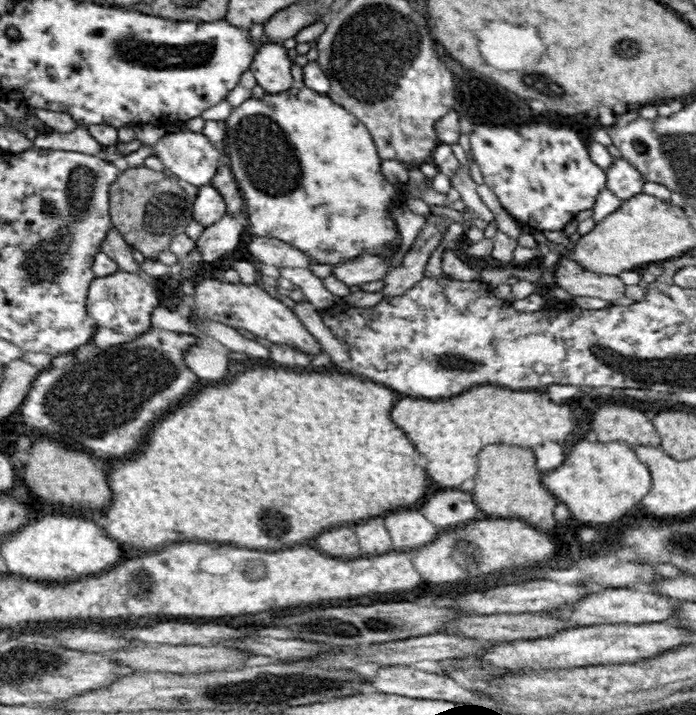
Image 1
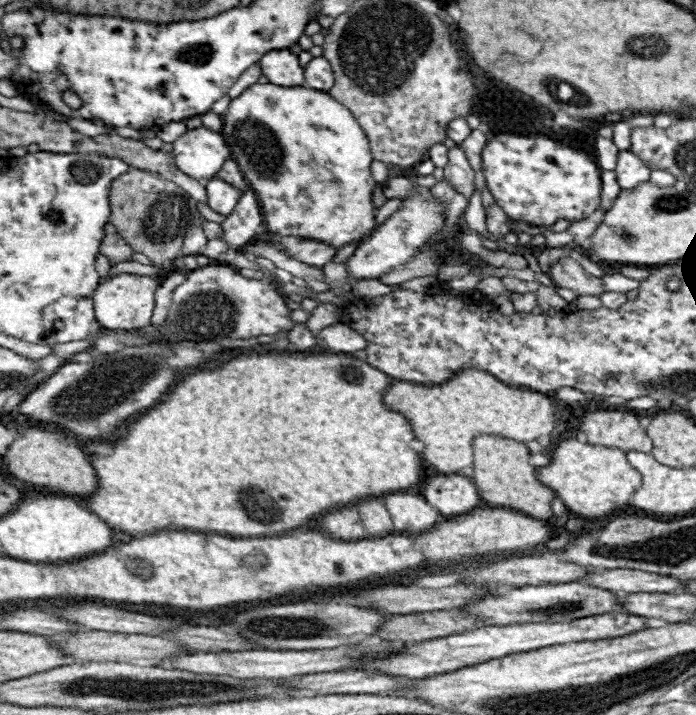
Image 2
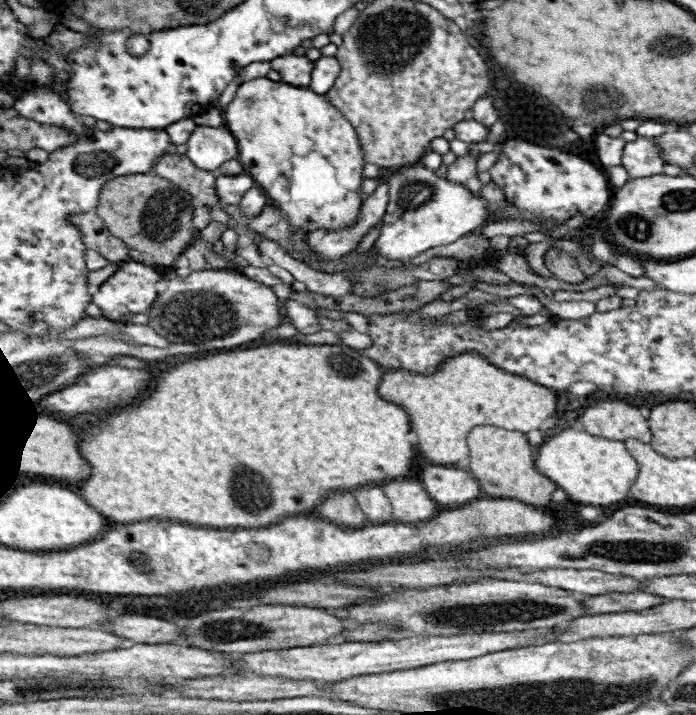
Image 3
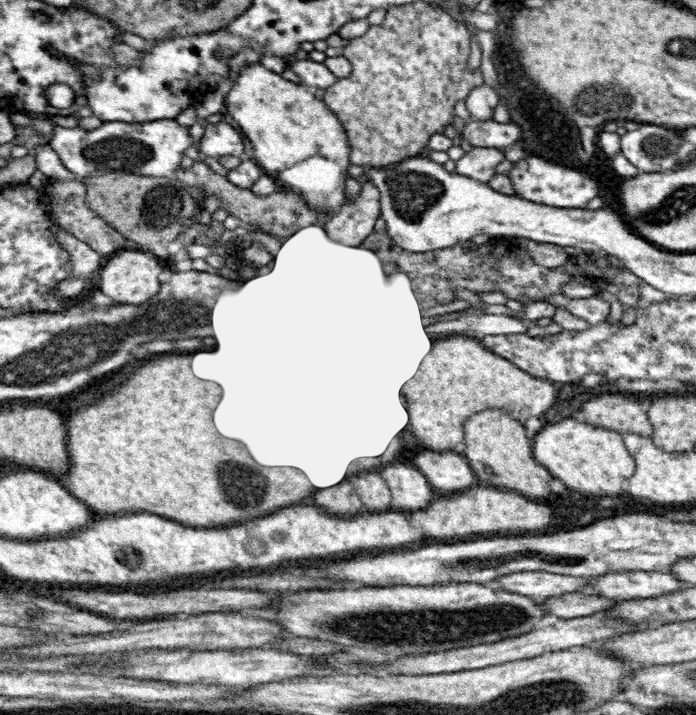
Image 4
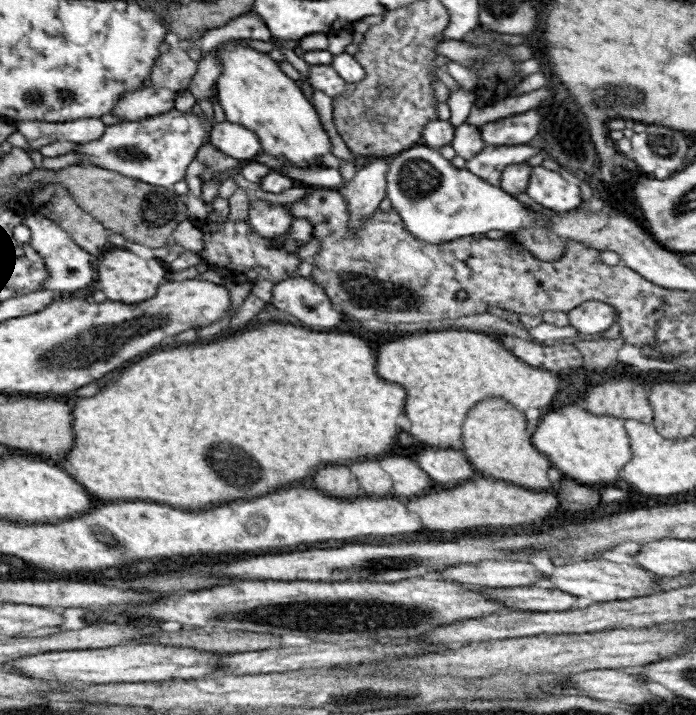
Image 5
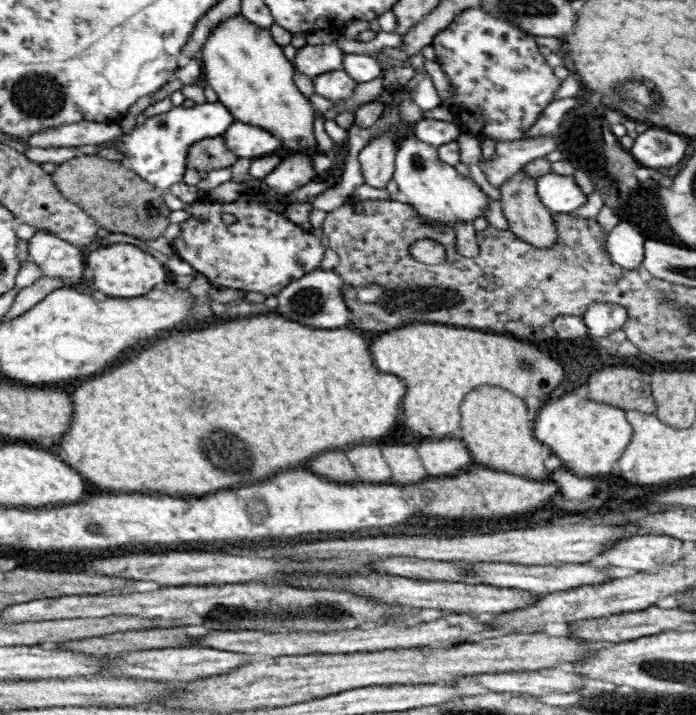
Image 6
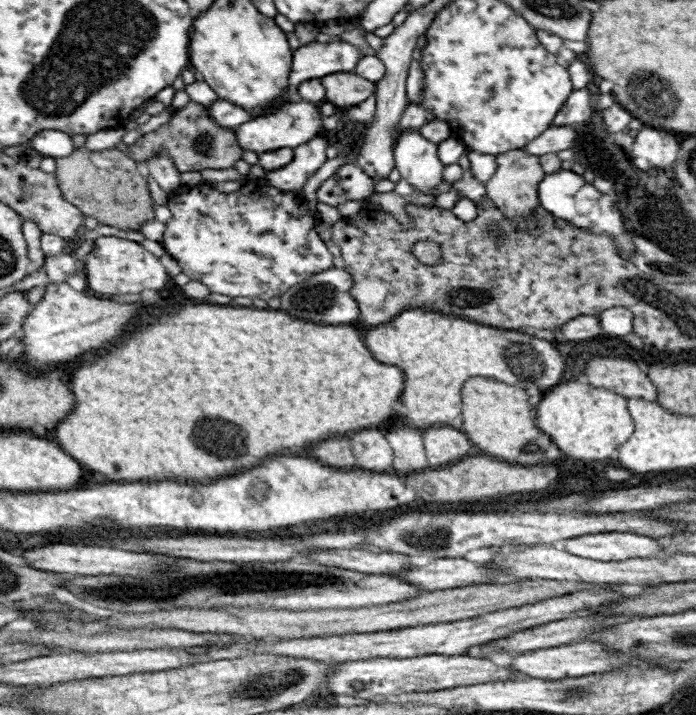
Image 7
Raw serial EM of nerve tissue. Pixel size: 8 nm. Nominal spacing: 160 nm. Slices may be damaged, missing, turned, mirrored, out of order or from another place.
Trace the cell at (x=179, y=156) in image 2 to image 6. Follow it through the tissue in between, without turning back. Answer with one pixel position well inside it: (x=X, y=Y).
(x=247, y=142)

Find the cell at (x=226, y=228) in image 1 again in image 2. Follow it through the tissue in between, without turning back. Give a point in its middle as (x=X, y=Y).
(x=246, y=221)

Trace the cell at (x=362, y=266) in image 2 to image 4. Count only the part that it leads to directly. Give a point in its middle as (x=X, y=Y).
(x=426, y=210)

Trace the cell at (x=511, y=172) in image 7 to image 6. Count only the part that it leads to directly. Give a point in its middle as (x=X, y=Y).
(x=528, y=221)

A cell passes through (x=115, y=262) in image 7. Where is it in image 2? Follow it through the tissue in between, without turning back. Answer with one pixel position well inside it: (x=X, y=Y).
(x=125, y=303)

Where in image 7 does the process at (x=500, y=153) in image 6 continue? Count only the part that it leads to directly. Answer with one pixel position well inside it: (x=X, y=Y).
(x=555, y=139)

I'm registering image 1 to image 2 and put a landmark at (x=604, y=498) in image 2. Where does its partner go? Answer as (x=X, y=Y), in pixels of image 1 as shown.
(x=612, y=488)

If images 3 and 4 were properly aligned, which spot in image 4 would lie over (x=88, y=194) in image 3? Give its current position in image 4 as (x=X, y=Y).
(x=88, y=190)

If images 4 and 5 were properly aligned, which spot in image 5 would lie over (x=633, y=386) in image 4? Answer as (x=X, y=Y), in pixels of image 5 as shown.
(x=633, y=384)

